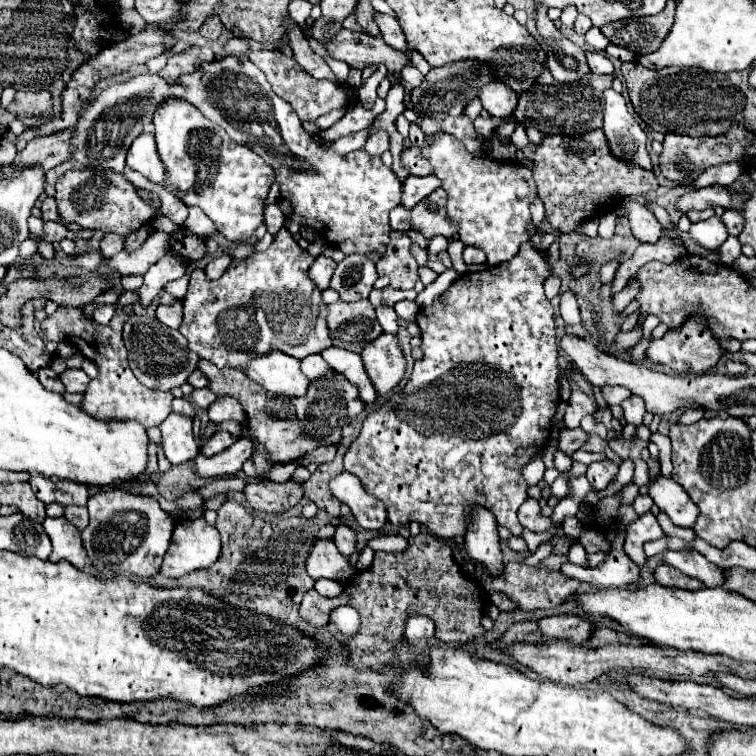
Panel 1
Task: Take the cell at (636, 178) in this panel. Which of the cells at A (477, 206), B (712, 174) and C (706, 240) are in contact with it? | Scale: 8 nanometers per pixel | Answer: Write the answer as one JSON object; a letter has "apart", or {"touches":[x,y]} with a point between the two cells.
{"A":{"touches":[535,183]},"B":"apart","C":"apart"}

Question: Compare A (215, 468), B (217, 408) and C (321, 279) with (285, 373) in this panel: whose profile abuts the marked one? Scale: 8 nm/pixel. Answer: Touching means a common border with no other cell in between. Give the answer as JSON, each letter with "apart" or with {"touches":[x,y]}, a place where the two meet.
{"A":"apart","B":"apart","C":"apart"}

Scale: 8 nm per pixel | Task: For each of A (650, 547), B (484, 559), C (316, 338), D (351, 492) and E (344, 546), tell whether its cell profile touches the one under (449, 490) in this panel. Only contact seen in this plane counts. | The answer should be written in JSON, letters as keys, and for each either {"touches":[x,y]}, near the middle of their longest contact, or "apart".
{"A":"apart","B":{"touches":[485,509]},"C":"apart","D":{"touches":[368,491]},"E":"apart"}

